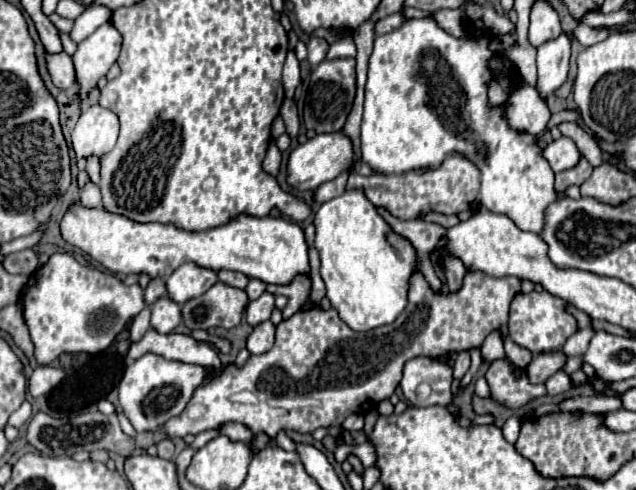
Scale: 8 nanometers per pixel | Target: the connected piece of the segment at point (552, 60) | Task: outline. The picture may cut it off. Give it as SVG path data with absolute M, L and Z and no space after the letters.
M559 34L557 38L541 44L537 48L537 90L541 98L553 94L567 78L571 56L571 40L567 34Z

